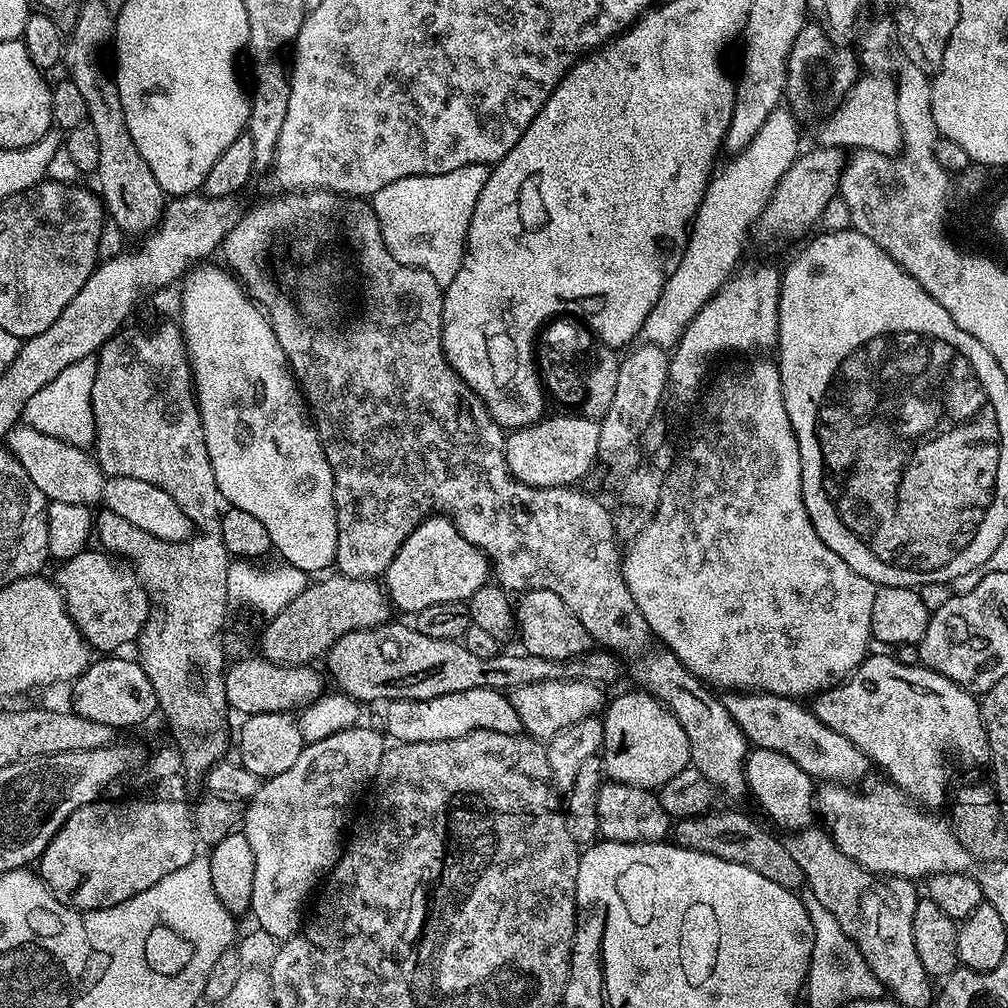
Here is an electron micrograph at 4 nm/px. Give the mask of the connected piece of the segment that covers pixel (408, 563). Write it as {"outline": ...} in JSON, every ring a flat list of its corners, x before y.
{"outline":[[433,514,423,520,397,548,390,566,382,577,382,587,397,613,415,614,426,606,442,602,466,602,483,584,489,583,488,557,462,538,443,514]]}

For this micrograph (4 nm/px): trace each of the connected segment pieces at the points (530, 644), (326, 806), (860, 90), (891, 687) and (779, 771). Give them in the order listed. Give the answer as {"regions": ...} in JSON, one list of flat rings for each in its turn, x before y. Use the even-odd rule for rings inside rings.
{"regions":[[[529,590,515,601,514,628,518,636,520,632,519,647,538,658,569,660,589,651,594,644,586,626,582,626,582,622,570,614,566,602,562,602,562,598,551,590]],[[357,726,347,728,338,734,330,734,330,738,322,738,322,742,314,742,313,744,305,744,302,754,298,754,298,762,294,762,294,766,290,766,290,770,286,770,286,774,278,774,271,778,265,779,258,794,247,805,246,815,242,821,242,831,245,838,250,842,250,850,254,850,254,894,252,895,252,906,250,916,256,919,255,923,262,930,266,930,266,934,270,934,278,942,289,940,291,936,295,936,302,927,302,916,300,920,300,911,304,908,304,903,308,900,308,891,312,887,315,889,332,871,332,867,340,858,342,845,346,840,346,829,349,827,347,816,348,807,359,798,364,792,364,787,371,785,378,774,378,766,382,762,386,751,385,737,375,732,372,728,364,728,365,726]],[[864,74,848,91,846,98,833,112,819,121,816,136,826,148,863,150,895,157,904,144,904,131,898,118,896,81,888,74]],[[892,654,865,656,847,678,815,697,810,710,830,730,854,742,875,767,877,764,888,772,891,783,917,804,940,810,950,800,952,763,960,768,980,768,990,761,980,700,934,670,915,663,903,664,895,658]],[[752,748,745,761,745,772,749,781,749,791,758,796,763,810,780,826,784,826,789,833,798,832,801,828,813,827,812,812,818,808,818,784,813,780,802,766,790,762,786,754,778,754,778,750,766,750,765,748]]]}

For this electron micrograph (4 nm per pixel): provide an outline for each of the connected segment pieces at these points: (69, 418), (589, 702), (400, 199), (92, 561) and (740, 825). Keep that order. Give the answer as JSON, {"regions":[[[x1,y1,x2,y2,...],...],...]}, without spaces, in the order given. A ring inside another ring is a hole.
{"regions":[[[87,356,62,370,54,382,42,386,34,398,30,398,24,407,23,423,30,425,50,438,58,438,66,444,88,446,96,439,96,423,90,402,90,390,94,386,96,356]],[[551,680,516,688,510,694,510,699,514,710,518,712,521,729,529,736,547,742,563,728,569,728,586,718,603,713,606,707,604,692,605,689,601,685,585,680]],[[467,164,446,174,398,178,398,182,382,186,382,190,378,190,370,198,370,203,378,218,386,250,390,250,390,254,394,254,394,259,402,262,402,266,414,266,418,270,426,270,426,274,430,274,430,278,434,278,434,282,442,286,454,282,454,274,458,274,458,266,462,266,464,245,468,243,470,218,474,214,478,194,482,194,482,186,486,186,489,171,487,164]],[[85,550,63,561,59,565,60,569,57,570,56,576,54,575,54,583,60,589,60,593,64,595,70,618,78,626,78,630,89,649,96,651,97,648,100,651,97,653,100,654,116,654,124,650,120,648,126,647,127,644,135,645,139,641,140,631,142,626,146,626,146,618,148,617,148,595,144,585,141,584,131,567,117,562,103,550,95,551]],[[713,810,702,816,676,820,670,836,681,848,714,854,714,858,750,866,750,870,762,874,762,878,770,878,770,882,778,882,778,886,796,890,805,883,804,872,798,862,790,858,787,843,783,839,779,840,770,829,763,828,754,817,747,816,744,812]]]}

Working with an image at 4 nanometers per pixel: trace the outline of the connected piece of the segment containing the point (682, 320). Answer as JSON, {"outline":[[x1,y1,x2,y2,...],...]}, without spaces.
{"outline":[[781,106,774,109,751,142,735,153,732,161,708,181,706,194,692,219,682,262,678,262,678,270,674,270,666,286,662,286,662,294,658,294,654,310,646,314,643,343,665,350,675,348,686,326,694,322,694,314,698,314,698,310,702,310,702,306,706,306,706,302,710,302,710,298,737,271,736,262,744,252,748,231,757,227,782,174,790,170,802,151,800,128,796,123,798,120,791,108]]}

